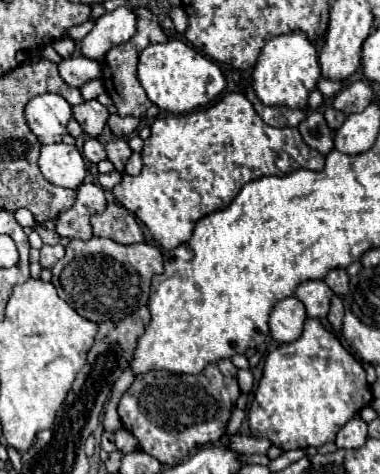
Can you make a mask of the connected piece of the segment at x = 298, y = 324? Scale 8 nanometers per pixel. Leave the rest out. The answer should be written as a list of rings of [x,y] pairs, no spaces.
[[[287,297],[279,301],[269,317],[273,339],[281,343],[291,343],[299,339],[299,335],[303,333],[305,319],[307,319],[307,309],[297,297]]]

